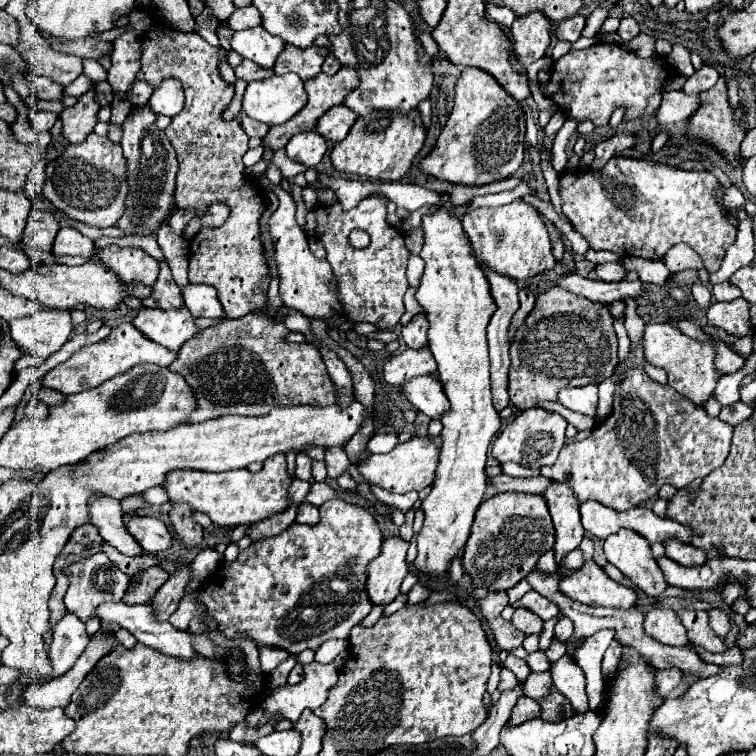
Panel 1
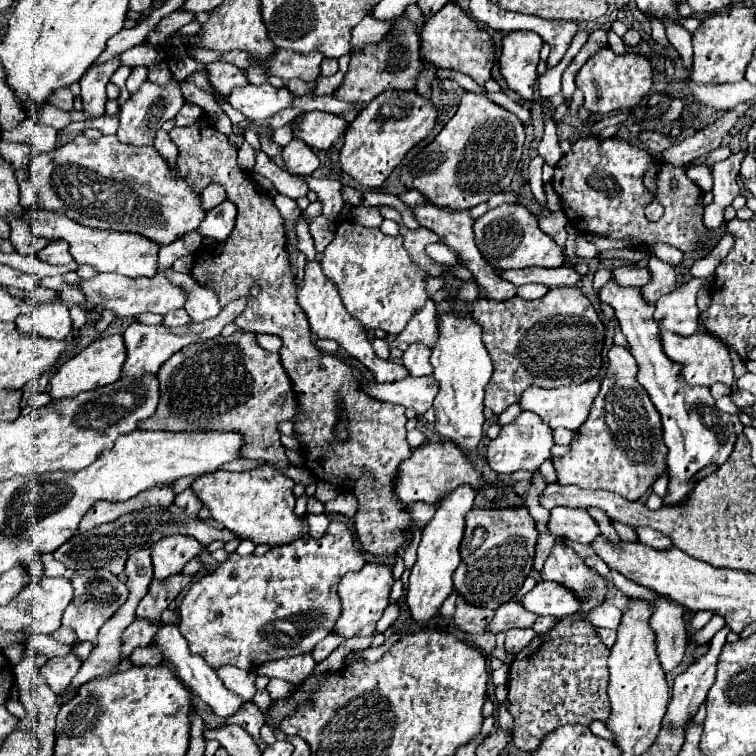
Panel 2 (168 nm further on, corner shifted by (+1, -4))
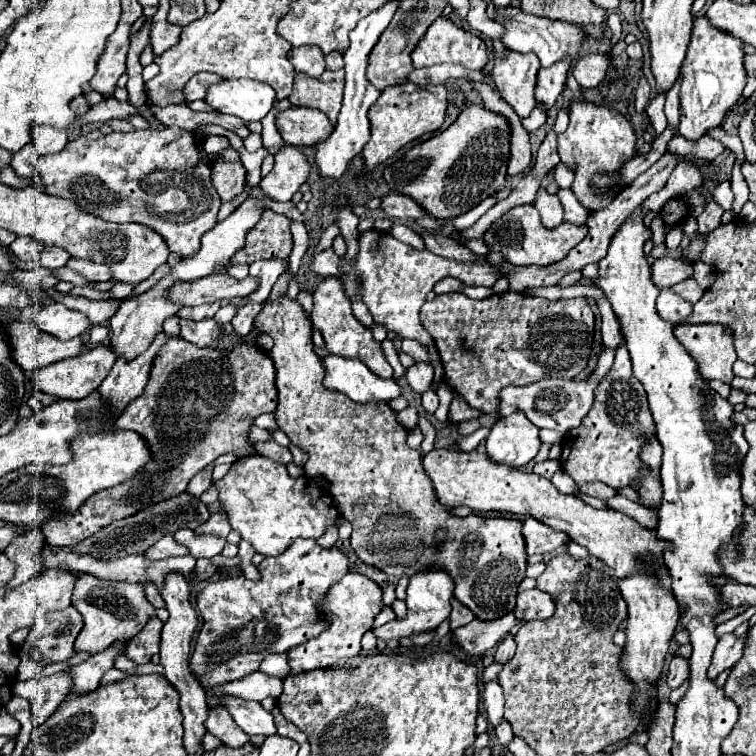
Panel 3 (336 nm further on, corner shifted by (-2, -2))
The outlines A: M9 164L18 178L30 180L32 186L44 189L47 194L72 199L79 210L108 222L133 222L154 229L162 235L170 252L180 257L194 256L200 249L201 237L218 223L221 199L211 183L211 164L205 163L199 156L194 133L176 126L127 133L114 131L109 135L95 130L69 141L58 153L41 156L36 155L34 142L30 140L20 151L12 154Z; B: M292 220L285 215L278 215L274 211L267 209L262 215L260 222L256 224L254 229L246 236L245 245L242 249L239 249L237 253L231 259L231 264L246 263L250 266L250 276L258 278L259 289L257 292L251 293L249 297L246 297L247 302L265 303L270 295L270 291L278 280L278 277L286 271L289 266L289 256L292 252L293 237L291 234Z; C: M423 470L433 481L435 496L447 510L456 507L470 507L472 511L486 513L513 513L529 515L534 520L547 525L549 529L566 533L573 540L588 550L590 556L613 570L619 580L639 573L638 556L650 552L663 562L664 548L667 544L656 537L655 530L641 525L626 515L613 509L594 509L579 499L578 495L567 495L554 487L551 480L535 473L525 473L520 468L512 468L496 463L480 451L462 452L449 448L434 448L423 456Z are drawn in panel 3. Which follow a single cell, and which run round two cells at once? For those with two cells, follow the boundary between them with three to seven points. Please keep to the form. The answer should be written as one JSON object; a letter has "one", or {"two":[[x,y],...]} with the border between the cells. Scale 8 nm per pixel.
{"A":{"two":[[36,155],[34,166],[44,188]]},"B":{"two":[[288,260],[281,258],[258,259],[248,265]]},"C":"one"}

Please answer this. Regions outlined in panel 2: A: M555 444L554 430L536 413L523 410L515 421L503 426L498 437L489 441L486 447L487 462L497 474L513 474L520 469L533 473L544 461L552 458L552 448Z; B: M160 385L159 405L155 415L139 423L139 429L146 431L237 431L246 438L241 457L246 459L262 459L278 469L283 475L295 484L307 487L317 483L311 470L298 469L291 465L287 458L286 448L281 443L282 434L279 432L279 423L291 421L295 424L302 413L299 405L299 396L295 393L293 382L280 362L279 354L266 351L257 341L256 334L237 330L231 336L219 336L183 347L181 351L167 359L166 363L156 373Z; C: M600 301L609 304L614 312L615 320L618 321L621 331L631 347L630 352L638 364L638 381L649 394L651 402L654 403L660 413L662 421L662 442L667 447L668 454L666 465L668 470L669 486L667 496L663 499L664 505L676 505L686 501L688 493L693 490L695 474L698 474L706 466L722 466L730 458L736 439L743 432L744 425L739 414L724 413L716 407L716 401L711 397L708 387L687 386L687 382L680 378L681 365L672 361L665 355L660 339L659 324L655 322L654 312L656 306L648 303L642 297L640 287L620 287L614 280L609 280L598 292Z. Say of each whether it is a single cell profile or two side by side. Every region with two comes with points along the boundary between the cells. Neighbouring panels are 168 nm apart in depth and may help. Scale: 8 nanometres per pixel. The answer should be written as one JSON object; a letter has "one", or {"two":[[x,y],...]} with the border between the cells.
{"A":"one","B":"one","C":"one"}

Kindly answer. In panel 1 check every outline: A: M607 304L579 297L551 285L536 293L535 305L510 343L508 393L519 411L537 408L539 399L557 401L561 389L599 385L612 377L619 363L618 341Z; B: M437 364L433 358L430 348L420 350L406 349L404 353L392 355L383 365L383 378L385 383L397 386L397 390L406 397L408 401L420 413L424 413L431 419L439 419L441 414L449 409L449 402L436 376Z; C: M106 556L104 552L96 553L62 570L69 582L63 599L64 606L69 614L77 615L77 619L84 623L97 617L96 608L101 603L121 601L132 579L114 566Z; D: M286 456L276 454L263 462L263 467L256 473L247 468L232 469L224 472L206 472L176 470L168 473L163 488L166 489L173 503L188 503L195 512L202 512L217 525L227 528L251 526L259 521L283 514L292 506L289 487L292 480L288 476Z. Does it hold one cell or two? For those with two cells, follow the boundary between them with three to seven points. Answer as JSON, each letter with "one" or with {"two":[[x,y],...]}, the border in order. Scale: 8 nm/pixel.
{"A":"one","B":{"two":[[435,375],[430,373],[407,378],[397,386]]},"C":"one","D":"one"}

